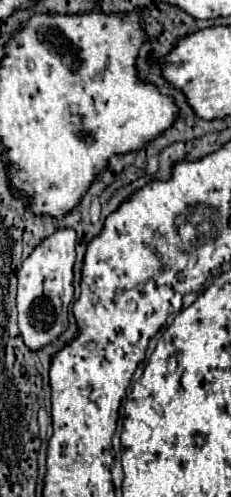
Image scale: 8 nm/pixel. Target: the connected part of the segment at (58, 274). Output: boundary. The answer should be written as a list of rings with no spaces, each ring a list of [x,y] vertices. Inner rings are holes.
[[[62,227],[42,239],[18,271],[18,323],[24,343],[36,351],[52,343],[68,325],[68,305],[74,297],[72,267],[76,259],[76,231]]]

